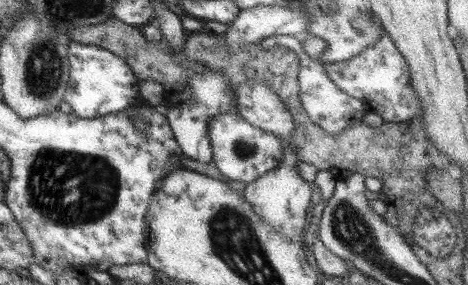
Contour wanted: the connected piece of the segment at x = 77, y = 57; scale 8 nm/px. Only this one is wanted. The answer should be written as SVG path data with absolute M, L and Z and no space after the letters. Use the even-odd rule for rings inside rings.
M71 41L68 46L70 83L67 85L64 101L82 119L92 119L113 114L136 103L140 98L140 81L130 66L116 54L97 45L86 45Z

